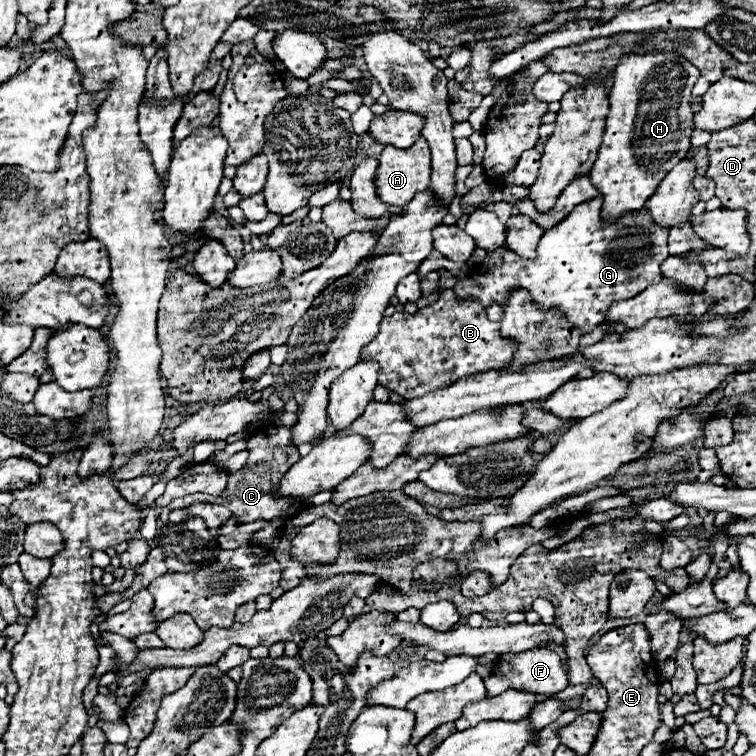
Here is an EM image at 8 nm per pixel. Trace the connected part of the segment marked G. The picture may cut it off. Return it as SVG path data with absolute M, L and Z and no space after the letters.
M596 197L592 203L576 207L564 223L544 231L534 263L520 259L506 247L488 253L478 273L468 275L454 285L456 299L476 299L482 307L490 307L492 303L504 307L514 289L526 289L540 309L554 309L576 329L590 333L604 321L606 311L614 301L632 299L642 287L658 283L662 279L660 263L668 257L668 231L656 225L652 225L650 233L616 237L612 241L602 239L602 231L606 231L608 225L600 217L600 207L602 199Z

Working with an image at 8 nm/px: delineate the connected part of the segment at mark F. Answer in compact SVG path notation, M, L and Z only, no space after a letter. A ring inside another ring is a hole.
M534 647L522 653L504 653L500 655L498 669L484 679L486 697L496 697L508 689L528 691L528 693L542 693L542 695L556 695L568 687L568 675L562 667L560 657L548 647Z

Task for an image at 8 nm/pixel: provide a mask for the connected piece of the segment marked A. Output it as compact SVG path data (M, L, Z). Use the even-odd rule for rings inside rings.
M418 137L416 143L408 149L396 149L392 145L384 147L384 151L380 155L380 165L376 169L374 183L376 183L376 193L384 203L396 205L396 207L408 205L408 201L418 191L426 191L430 185L430 147L428 147L428 141L424 137Z

